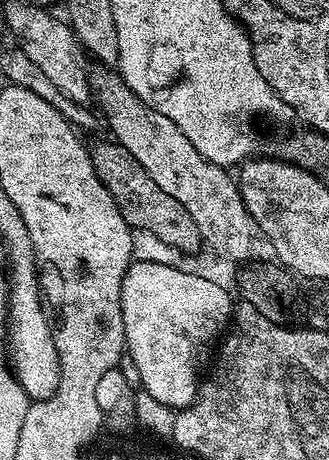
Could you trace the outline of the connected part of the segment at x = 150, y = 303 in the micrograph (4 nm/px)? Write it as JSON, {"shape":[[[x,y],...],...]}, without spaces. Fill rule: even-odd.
{"shape":[[[133,261],[120,284],[120,311],[126,355],[138,369],[143,392],[154,395],[158,403],[174,411],[185,409],[196,398],[202,380],[200,368],[209,364],[214,346],[229,328],[234,312],[234,301],[228,298],[227,291],[218,282],[188,271],[184,267],[166,267],[162,263]]]}

